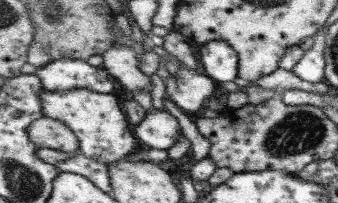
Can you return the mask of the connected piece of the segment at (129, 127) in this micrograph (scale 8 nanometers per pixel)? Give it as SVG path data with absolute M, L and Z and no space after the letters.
M44 87L41 91L41 102L44 104L46 117L63 121L74 131L81 144L77 154L84 155L89 161L109 166L132 155L132 151L138 147L133 124L120 109L118 99L112 94L86 88L50 91Z

